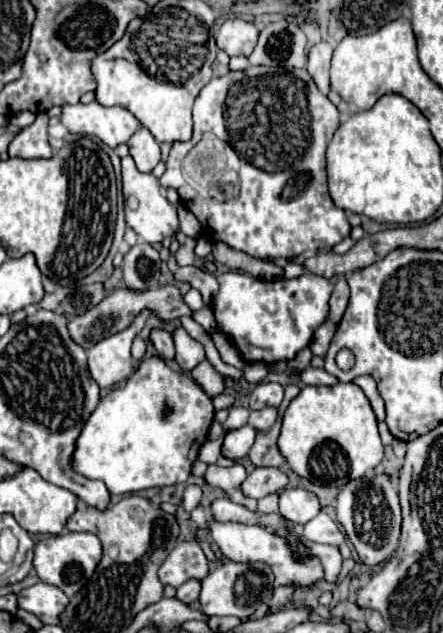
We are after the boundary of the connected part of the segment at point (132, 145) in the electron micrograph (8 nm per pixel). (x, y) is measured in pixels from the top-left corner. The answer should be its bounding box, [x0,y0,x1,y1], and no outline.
[128,128,160,172]

